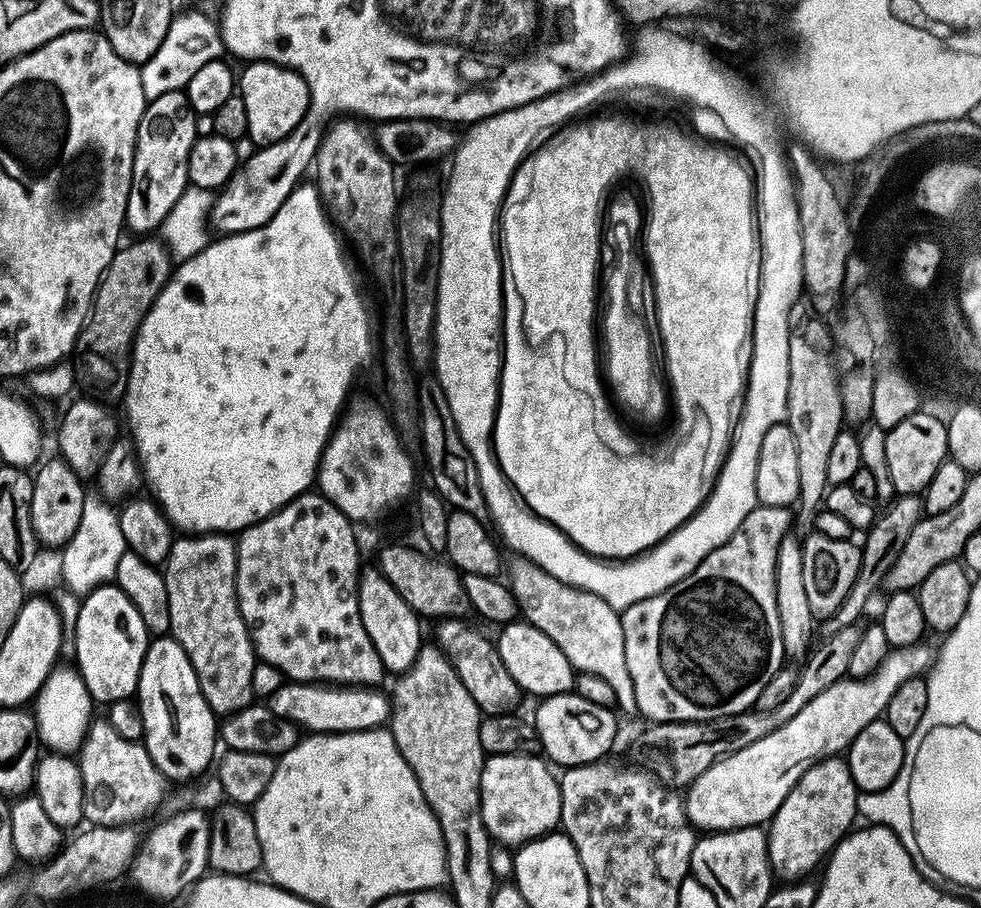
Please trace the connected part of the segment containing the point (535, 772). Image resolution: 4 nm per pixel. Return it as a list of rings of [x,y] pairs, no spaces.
[[[526,752],[485,759],[480,783],[482,822],[495,843],[519,846],[557,831],[562,798],[557,773],[551,770],[547,759]]]

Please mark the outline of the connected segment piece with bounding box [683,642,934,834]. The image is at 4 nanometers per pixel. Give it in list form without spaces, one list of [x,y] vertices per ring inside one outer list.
[[[921,642],[914,648],[897,648],[889,651],[884,657],[883,663],[874,672],[871,678],[845,678],[834,682],[822,694],[810,698],[790,722],[778,726],[766,738],[758,738],[758,742],[750,742],[750,746],[742,746],[742,750],[730,752],[721,756],[698,778],[693,784],[687,785],[686,795],[683,797],[684,813],[688,815],[688,823],[693,829],[704,834],[714,832],[729,832],[735,828],[755,828],[764,826],[771,821],[772,815],[786,802],[786,794],[794,790],[798,778],[810,770],[819,760],[829,756],[840,756],[847,753],[848,747],[870,726],[870,722],[881,719],[887,713],[890,698],[894,698],[894,692],[907,680],[915,680],[923,677],[931,669],[934,663],[934,652],[927,648],[927,643]]]

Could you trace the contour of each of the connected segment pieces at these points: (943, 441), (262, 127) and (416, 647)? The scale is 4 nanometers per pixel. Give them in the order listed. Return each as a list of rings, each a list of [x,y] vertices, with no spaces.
[[[927,410],[915,412],[885,435],[886,464],[890,470],[890,482],[900,496],[915,496],[923,493],[942,462],[949,459],[948,425],[943,419],[931,416]]]
[[[254,60],[243,67],[238,72],[238,94],[242,102],[246,102],[247,139],[253,140],[253,145],[263,146],[286,138],[286,134],[290,134],[290,130],[302,122],[308,105],[312,103],[308,84],[294,69],[283,68],[268,60]]]
[[[365,567],[360,574],[359,610],[362,614],[362,626],[366,626],[366,634],[370,634],[370,642],[374,642],[374,650],[378,650],[378,658],[382,658],[385,673],[399,674],[412,664],[422,646],[420,641],[421,617],[394,590],[390,582],[379,570],[379,567]]]

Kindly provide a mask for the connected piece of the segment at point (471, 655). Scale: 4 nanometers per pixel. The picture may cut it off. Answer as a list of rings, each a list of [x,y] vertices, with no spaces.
[[[444,618],[439,621],[440,629],[436,636],[444,649],[445,656],[454,666],[458,678],[462,678],[462,686],[470,690],[470,698],[480,707],[484,716],[502,716],[517,711],[522,693],[518,682],[510,678],[510,670],[500,657],[500,649],[495,643],[492,644],[484,636],[479,636],[472,628],[463,628],[460,622],[452,618]]]

